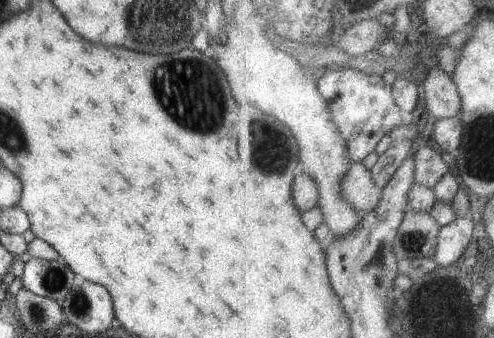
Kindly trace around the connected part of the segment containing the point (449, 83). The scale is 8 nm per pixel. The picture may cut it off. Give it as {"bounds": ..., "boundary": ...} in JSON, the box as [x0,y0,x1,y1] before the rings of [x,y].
{"bounds":[425,65,463,119],"boundary":[[[440,65],[430,68],[425,83],[429,114],[439,119],[463,115],[463,96],[451,74]]]}

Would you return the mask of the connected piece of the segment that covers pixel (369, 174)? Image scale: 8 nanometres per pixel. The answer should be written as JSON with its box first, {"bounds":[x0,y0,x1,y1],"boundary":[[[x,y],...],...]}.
{"bounds":[341,162,385,212],"boundary":[[[362,162],[352,163],[347,178],[343,180],[341,193],[350,204],[361,212],[373,211],[381,203],[385,189],[378,186],[372,169]]]}

